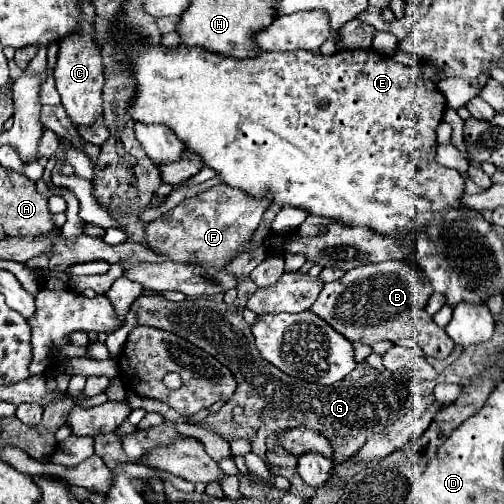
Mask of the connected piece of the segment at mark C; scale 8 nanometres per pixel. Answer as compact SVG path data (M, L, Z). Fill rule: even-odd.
M84 1L82 5L84 21L82 29L76 35L70 35L62 39L60 49L58 49L58 63L54 69L54 79L56 79L56 89L62 97L62 105L72 121L74 127L92 127L96 119L102 115L102 85L104 85L104 75L102 75L102 61L96 51L96 45L92 43L92 19L94 19L94 7Z

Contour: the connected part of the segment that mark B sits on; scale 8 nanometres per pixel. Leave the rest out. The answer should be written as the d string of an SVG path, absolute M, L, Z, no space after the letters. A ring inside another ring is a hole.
M384 261L376 265L362 265L350 269L340 281L326 283L310 311L322 317L330 327L342 333L350 341L362 341L372 345L376 341L396 341L402 337L422 337L424 333L434 335L434 355L448 357L454 343L442 327L428 319L424 307L432 293L428 279L420 279L412 267L404 261Z

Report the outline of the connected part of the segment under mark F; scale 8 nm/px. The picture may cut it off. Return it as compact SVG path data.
M224 183L198 193L196 197L184 199L174 209L146 225L146 239L154 253L184 265L200 265L226 269L242 251L246 243L252 241L254 231L260 225L262 213L270 203L256 201L240 189L228 187Z

